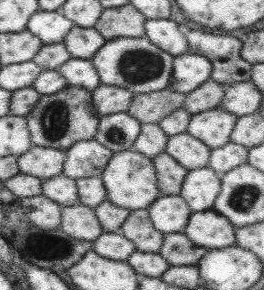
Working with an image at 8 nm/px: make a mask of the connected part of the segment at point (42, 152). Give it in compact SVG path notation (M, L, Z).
M32 145L28 151L18 156L19 172L39 179L49 179L63 172L66 151Z

